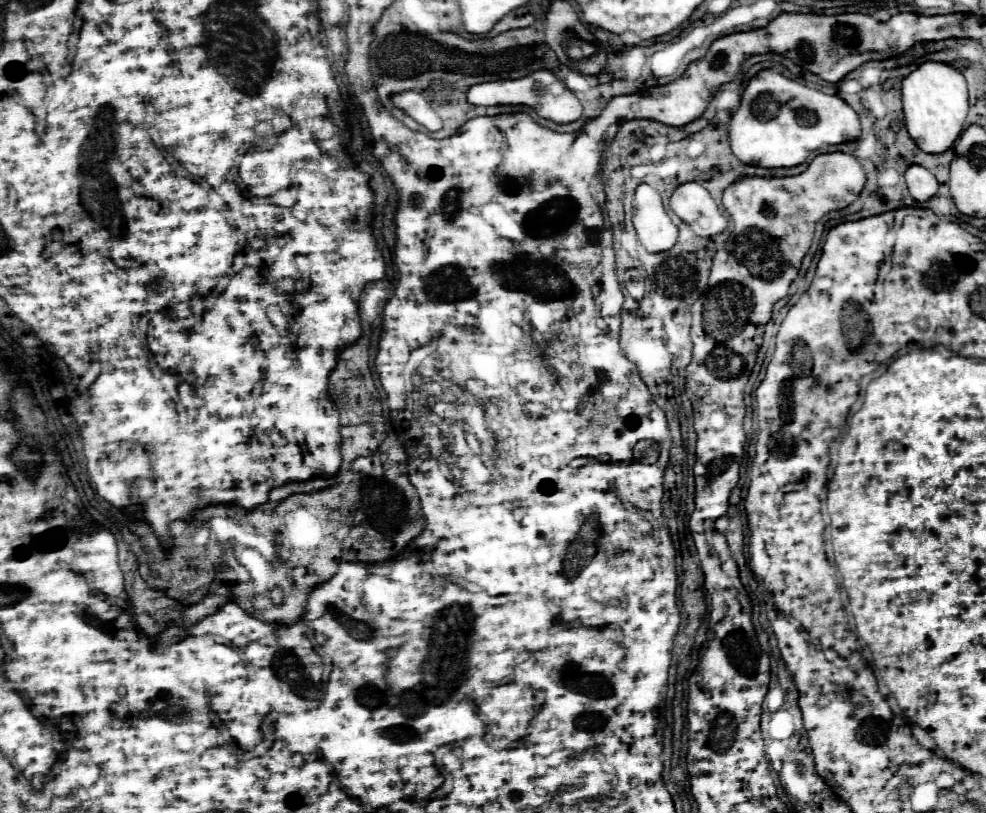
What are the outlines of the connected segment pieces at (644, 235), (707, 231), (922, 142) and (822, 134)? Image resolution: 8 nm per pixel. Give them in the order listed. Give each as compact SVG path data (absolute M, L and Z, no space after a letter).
M646 183L636 189L636 211L634 211L634 229L640 243L650 253L670 251L678 239L678 227L668 217L662 197L658 191Z
M684 183L670 197L670 209L700 237L724 233L726 217L718 211L712 195L700 183Z
M926 61L916 71L912 71L902 83L902 103L904 103L904 123L912 141L924 153L944 153L948 151L964 129L964 119L968 115L968 89L962 73L946 63Z
M772 69L750 79L742 103L730 121L732 153L746 165L766 169L796 167L822 145L838 145L860 137L860 119L842 99L792 81Z

